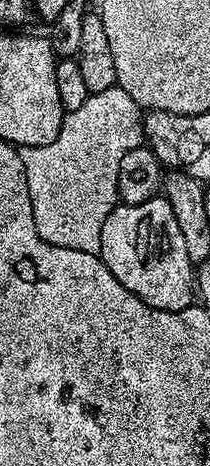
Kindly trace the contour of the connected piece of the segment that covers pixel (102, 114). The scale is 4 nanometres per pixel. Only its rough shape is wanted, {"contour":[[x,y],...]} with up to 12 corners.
{"contour":[[115,85],[19,147],[38,236],[99,254],[118,164],[145,145]]}

